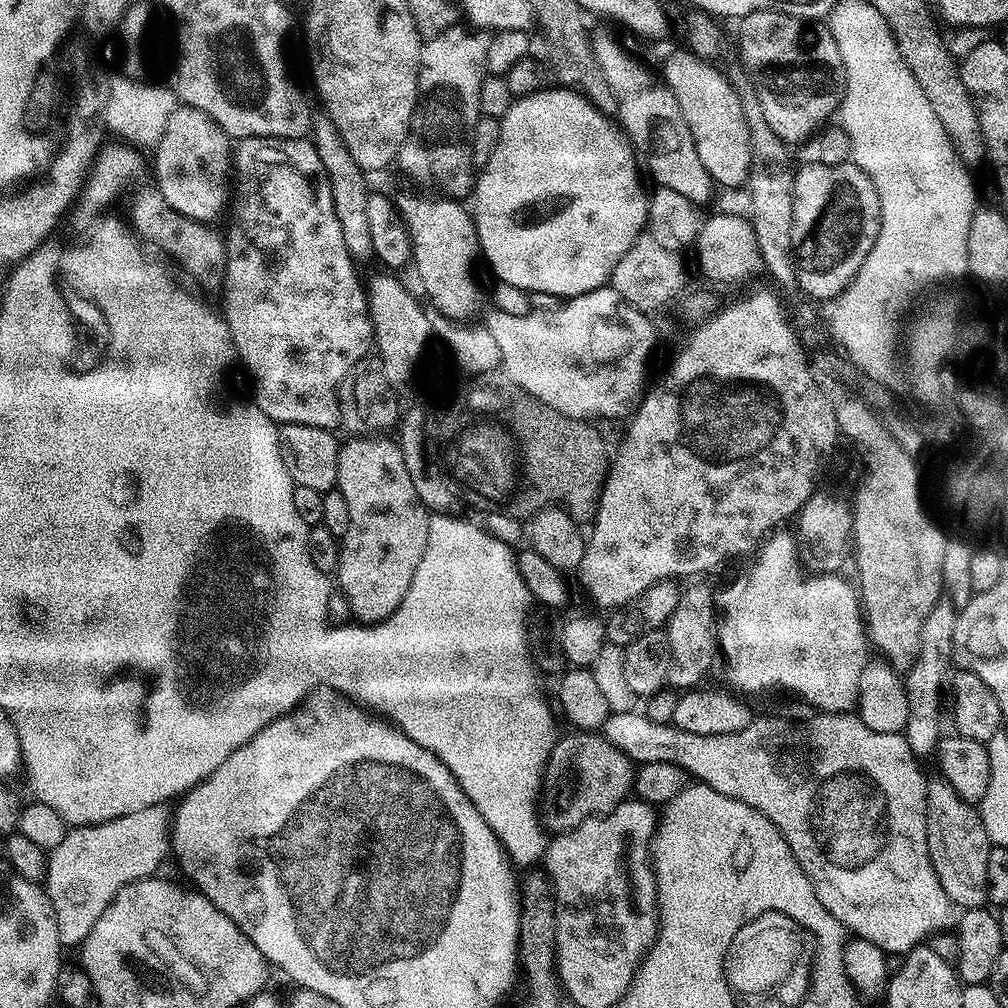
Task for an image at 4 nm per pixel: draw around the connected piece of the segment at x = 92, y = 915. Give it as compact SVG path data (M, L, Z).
M155 804L154 806L146 806L146 810L134 810L134 814L122 814L122 818L114 818L105 824L91 824L90 826L82 826L81 828L69 827L66 838L62 838L62 842L56 848L48 852L48 879L46 881L46 891L50 902L54 906L54 914L58 922L58 934L60 935L61 945L79 946L90 934L90 930L94 926L94 922L98 922L98 918L102 914L102 910L106 910L106 906L118 894L118 890L122 890L122 886L126 886L135 880L146 880L157 875L156 872L160 868L160 863L170 856L170 829L174 816L170 811L168 804Z

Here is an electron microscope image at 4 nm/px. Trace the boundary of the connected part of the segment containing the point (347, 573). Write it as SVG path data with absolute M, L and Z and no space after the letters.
M360 434L348 438L352 440L345 439L338 454L336 488L346 498L350 526L340 540L340 561L334 580L356 619L353 621L364 626L381 624L398 610L406 590L410 590L410 582L414 582L428 537L428 507L418 498L410 474L406 474L399 443L386 437Z

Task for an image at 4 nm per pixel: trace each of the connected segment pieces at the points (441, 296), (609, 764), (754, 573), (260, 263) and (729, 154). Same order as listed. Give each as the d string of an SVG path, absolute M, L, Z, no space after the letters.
M447 198L436 200L412 200L403 205L404 223L408 225L408 233L412 239L412 260L420 280L424 283L424 292L434 307L440 310L440 316L453 322L468 322L480 308L480 288L476 285L476 256L481 255L476 224L472 220L471 211L463 203Z
M579 730L569 733L569 736L561 735L553 746L542 781L542 820L556 834L568 832L591 816L604 816L617 808L629 799L636 778L633 760L604 735Z
M775 536L759 549L760 557L749 570L748 577L740 581L726 598L725 616L723 612L718 624L719 651L728 658L729 670L736 672L732 680L741 688L741 693L760 692L771 684L781 684L797 692L821 713L851 713L855 709L852 707L856 699L859 696L861 699L860 679L864 667L870 662L870 640L866 635L857 589L852 584L851 588L840 574L819 575L813 577L812 582L800 582L796 565L797 547L793 537Z
M251 136L245 140L239 141L234 148L234 195L230 200L230 212L232 208L232 217L228 220L228 232L226 231L226 259L224 262L224 274L222 277L222 293L224 292L224 308L222 315L230 330L230 338L236 347L236 355L239 363L244 363L248 367L248 376L252 379L251 399L271 420L281 424L301 424L302 426L318 426L319 428L335 429L340 424L340 393L338 391L340 384L344 381L344 375L357 364L359 360L365 359L374 348L374 337L372 335L372 320L368 317L368 298L365 285L360 285L360 276L357 265L350 258L346 250L346 242L342 238L342 226L338 226L338 214L334 214L334 194L330 194L330 178L326 174L326 166L322 164L322 158L318 156L318 150L312 145L311 139L302 140L283 140L282 138L262 138L261 136Z
M690 50L683 51L674 53L665 62L662 79L674 98L678 98L678 110L682 110L686 126L690 126L698 158L719 187L720 184L724 188L747 185L750 140L737 94L721 69L719 72L703 56L695 56Z

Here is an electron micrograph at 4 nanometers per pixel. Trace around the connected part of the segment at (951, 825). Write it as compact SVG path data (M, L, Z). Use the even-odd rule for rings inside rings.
M932 778L928 782L926 838L928 857L934 866L934 874L953 905L960 910L985 907L988 899L986 858L990 847L986 826L982 826L979 811L958 798L958 794L954 794L954 786L950 786L942 778Z

